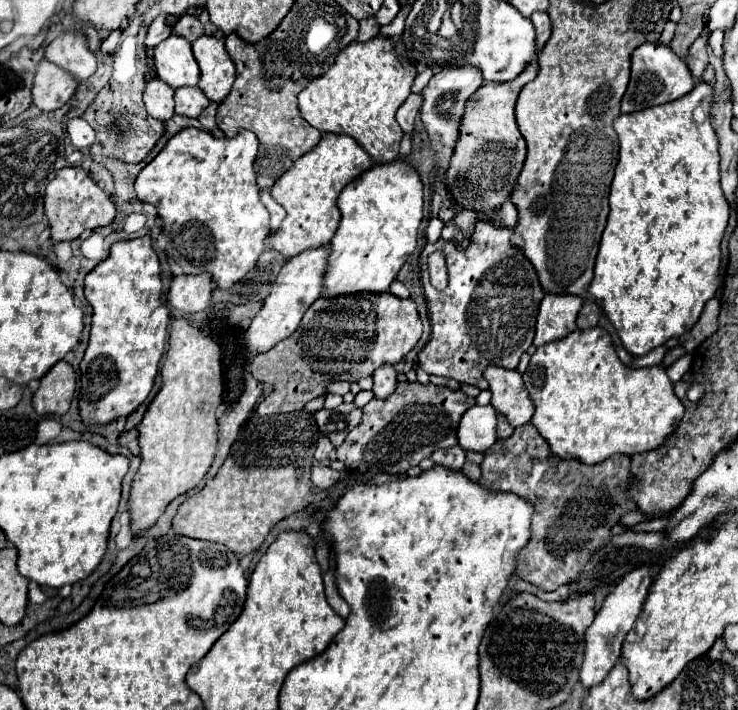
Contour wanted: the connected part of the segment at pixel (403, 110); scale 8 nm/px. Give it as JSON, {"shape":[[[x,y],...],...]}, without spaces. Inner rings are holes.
{"shape":[[[412,93],[412,95],[400,105],[400,109],[398,109],[398,113],[396,113],[396,121],[400,123],[400,127],[402,127],[404,133],[412,133],[412,129],[414,129],[414,119],[416,119],[416,115],[420,113],[422,103],[424,103],[424,95],[422,95],[422,93]]]}

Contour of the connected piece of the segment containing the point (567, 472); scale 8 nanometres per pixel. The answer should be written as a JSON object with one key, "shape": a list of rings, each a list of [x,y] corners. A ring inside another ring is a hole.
{"shape":[[[532,423],[516,427],[510,437],[498,439],[486,451],[486,457],[482,461],[480,483],[498,491],[512,491],[532,501],[536,509],[530,527],[532,537],[530,537],[530,545],[526,545],[526,549],[518,555],[516,575],[546,591],[554,591],[566,583],[572,583],[584,571],[592,555],[612,539],[612,527],[620,525],[622,515],[640,511],[636,501],[632,499],[636,477],[632,475],[628,455],[612,455],[596,465],[586,465],[578,459],[560,459],[550,451],[546,439],[538,433],[538,429]]]}

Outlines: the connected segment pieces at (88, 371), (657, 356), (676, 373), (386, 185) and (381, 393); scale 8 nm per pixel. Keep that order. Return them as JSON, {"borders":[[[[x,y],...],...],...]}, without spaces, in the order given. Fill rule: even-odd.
{"borders":[[[[150,235],[114,243],[110,247],[108,259],[98,263],[86,275],[84,295],[94,309],[94,315],[90,329],[90,345],[80,363],[80,415],[84,423],[88,425],[108,423],[118,417],[128,417],[148,397],[154,385],[154,377],[158,373],[160,359],[166,353],[166,345],[168,345],[170,309],[162,305],[160,293],[162,293],[160,261],[152,249]]],[[[665,345],[659,346],[653,349],[652,351],[650,351],[648,354],[634,359],[632,365],[630,366],[634,368],[642,368],[642,367],[648,367],[648,366],[659,364],[662,362],[665,353],[668,350],[669,350],[668,347],[666,347]]],[[[684,355],[684,357],[676,359],[672,365],[668,365],[666,375],[670,377],[670,381],[672,381],[672,383],[676,383],[676,381],[680,381],[680,379],[682,379],[682,375],[684,375],[684,373],[688,373],[690,365],[692,365],[692,355]]],[[[396,157],[388,163],[378,163],[348,183],[340,197],[338,207],[342,213],[340,227],[330,241],[330,259],[328,259],[328,273],[324,279],[326,291],[324,297],[336,297],[340,293],[358,293],[358,291],[388,291],[390,283],[398,275],[400,267],[416,249],[416,235],[422,221],[422,197],[424,185],[420,173],[402,157]]],[[[384,365],[380,369],[376,369],[372,373],[372,379],[374,379],[374,395],[378,399],[384,399],[388,395],[392,395],[394,387],[396,387],[396,371],[392,365]]]]}

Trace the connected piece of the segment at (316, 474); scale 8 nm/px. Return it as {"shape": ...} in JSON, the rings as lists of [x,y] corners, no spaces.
{"shape":[[[314,465],[312,467],[312,483],[318,489],[330,489],[340,481],[340,473],[330,469],[328,465]]]}

